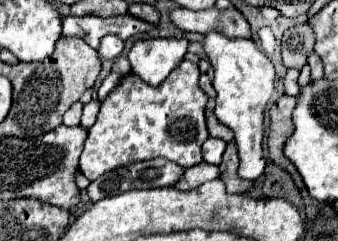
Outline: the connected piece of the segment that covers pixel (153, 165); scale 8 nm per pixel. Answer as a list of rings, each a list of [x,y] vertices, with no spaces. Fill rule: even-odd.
[[[165,159],[139,161],[105,173],[103,177],[99,177],[99,181],[93,181],[87,187],[87,195],[91,201],[99,201],[131,189],[175,187],[177,181],[181,181],[183,173],[185,173],[183,167],[171,165],[171,161]]]

